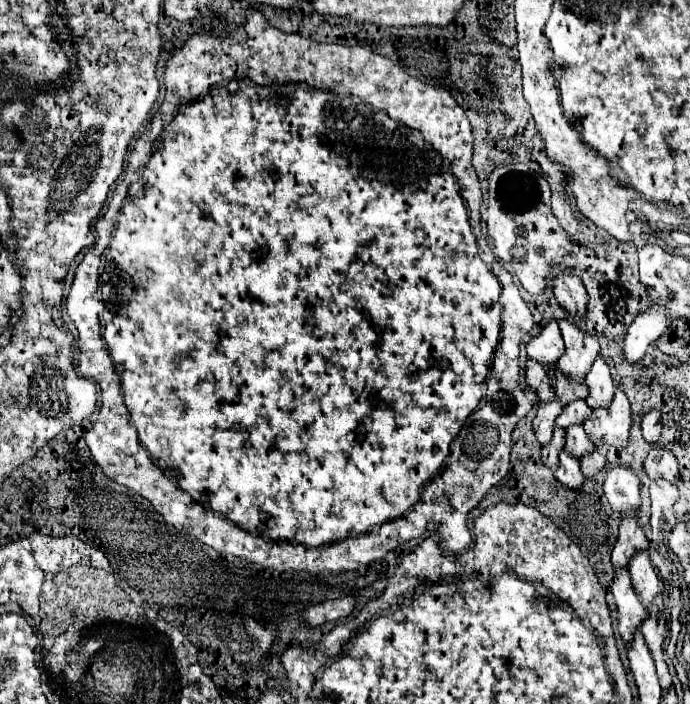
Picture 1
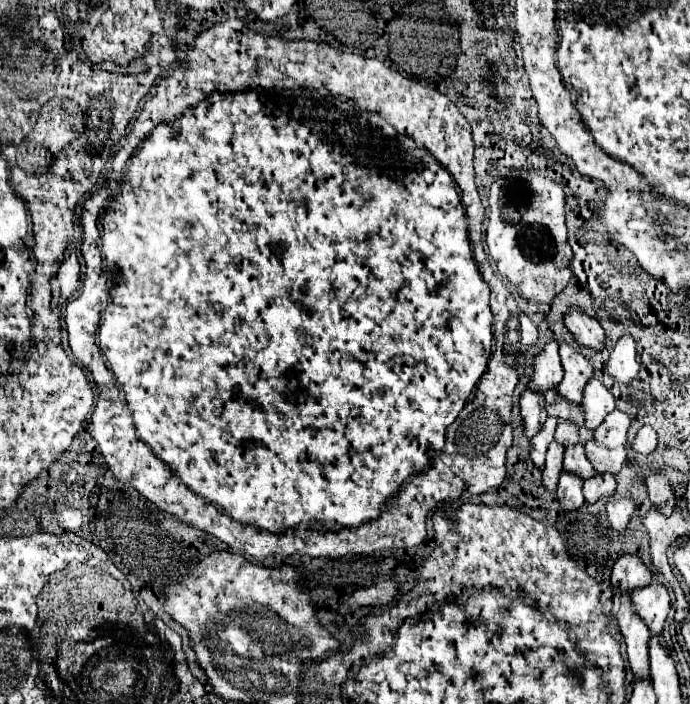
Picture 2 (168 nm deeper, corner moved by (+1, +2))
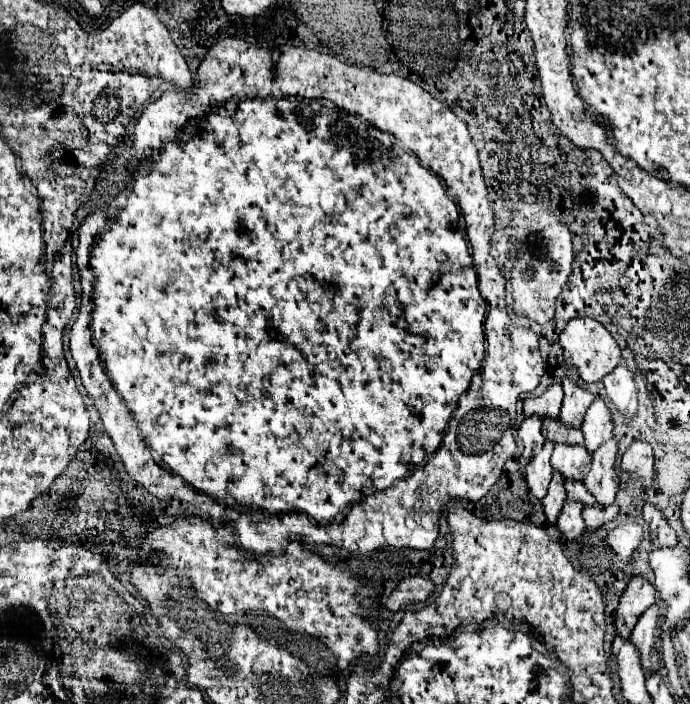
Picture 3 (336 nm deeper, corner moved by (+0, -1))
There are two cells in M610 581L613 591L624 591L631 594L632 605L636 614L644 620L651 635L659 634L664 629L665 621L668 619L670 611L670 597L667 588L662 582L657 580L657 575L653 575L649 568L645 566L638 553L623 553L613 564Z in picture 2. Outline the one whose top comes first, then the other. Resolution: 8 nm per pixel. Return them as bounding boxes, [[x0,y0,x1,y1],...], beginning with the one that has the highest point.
[[610,553,652,593],[631,575,670,635]]

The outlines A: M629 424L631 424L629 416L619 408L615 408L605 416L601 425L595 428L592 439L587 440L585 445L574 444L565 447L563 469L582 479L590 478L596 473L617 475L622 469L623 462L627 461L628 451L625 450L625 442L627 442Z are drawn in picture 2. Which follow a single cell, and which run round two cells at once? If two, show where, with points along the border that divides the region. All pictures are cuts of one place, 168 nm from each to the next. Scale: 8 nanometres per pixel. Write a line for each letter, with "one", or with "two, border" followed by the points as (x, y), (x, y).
A: two, border (584, 445), (584, 454), (596, 472)

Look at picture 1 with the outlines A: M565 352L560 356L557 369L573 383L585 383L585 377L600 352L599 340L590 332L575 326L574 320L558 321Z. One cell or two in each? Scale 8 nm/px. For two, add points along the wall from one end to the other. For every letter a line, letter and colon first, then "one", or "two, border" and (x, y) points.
A: one

